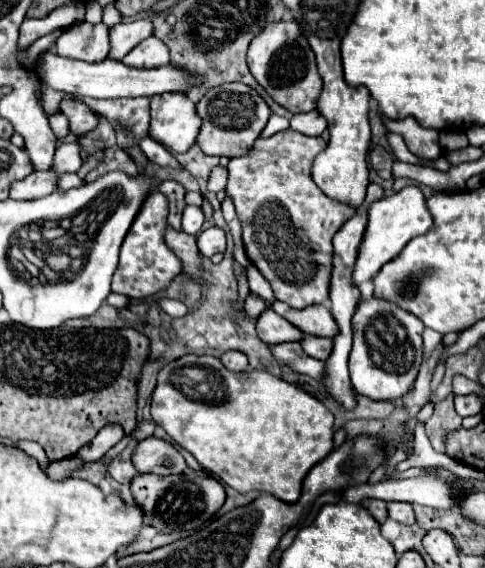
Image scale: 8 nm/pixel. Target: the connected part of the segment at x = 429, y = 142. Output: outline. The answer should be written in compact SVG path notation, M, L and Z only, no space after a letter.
M381 114L383 124L387 126L389 132L401 134L407 148L419 156L419 158L427 158L427 160L435 160L441 156L441 146L439 146L439 130L433 128L423 128L415 118L403 118L403 120L391 120L387 116Z

